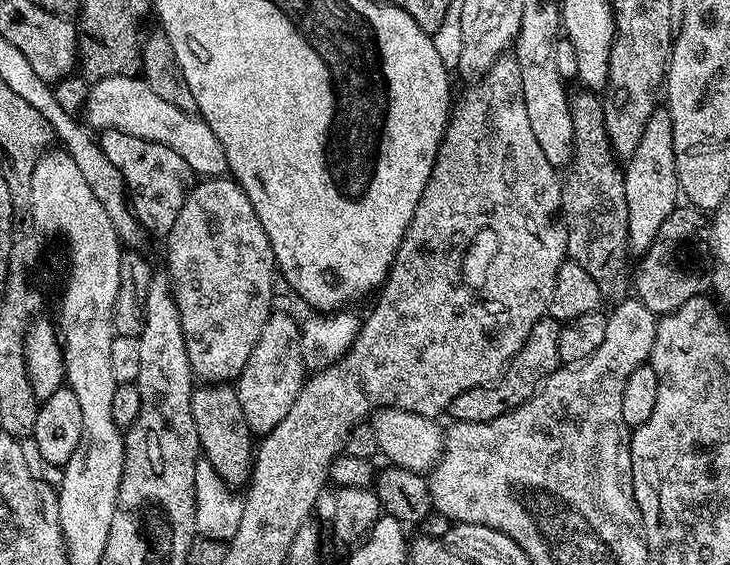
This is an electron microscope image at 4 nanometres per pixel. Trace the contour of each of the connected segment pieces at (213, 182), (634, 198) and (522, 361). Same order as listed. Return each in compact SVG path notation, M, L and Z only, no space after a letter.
M231 178L201 179L188 193L186 202L182 206L182 214L178 214L178 222L174 222L174 226L168 231L166 243L168 243L168 269L166 269L166 275L172 282L172 293L176 299L178 314L182 318L182 332L186 338L186 354L190 358L192 375L210 384L235 381L236 377L242 374L242 370L246 366L246 358L250 358L250 350L254 350L254 346L262 334L262 326L266 326L269 316L274 311L274 305L272 305L272 279L277 279L278 276L274 250L270 246L270 238L266 234L266 230L262 230L262 222L258 222L258 214L254 214L254 206L250 202L250 198L246 198L246 194L240 189L240 185Z
M657 110L650 114L646 130L642 130L642 138L638 138L638 150L627 157L624 185L628 211L628 247L633 253L642 254L652 245L662 222L670 218L682 196L674 166L674 136L667 110Z
M547 314L538 322L534 322L534 330L530 330L518 354L514 354L514 358L508 361L508 366L504 369L500 379L491 386L472 388L469 392L458 394L458 398L450 402L447 415L452 416L451 419L456 422L490 422L525 404L547 380L548 375L561 367L558 354L560 326L561 321Z

